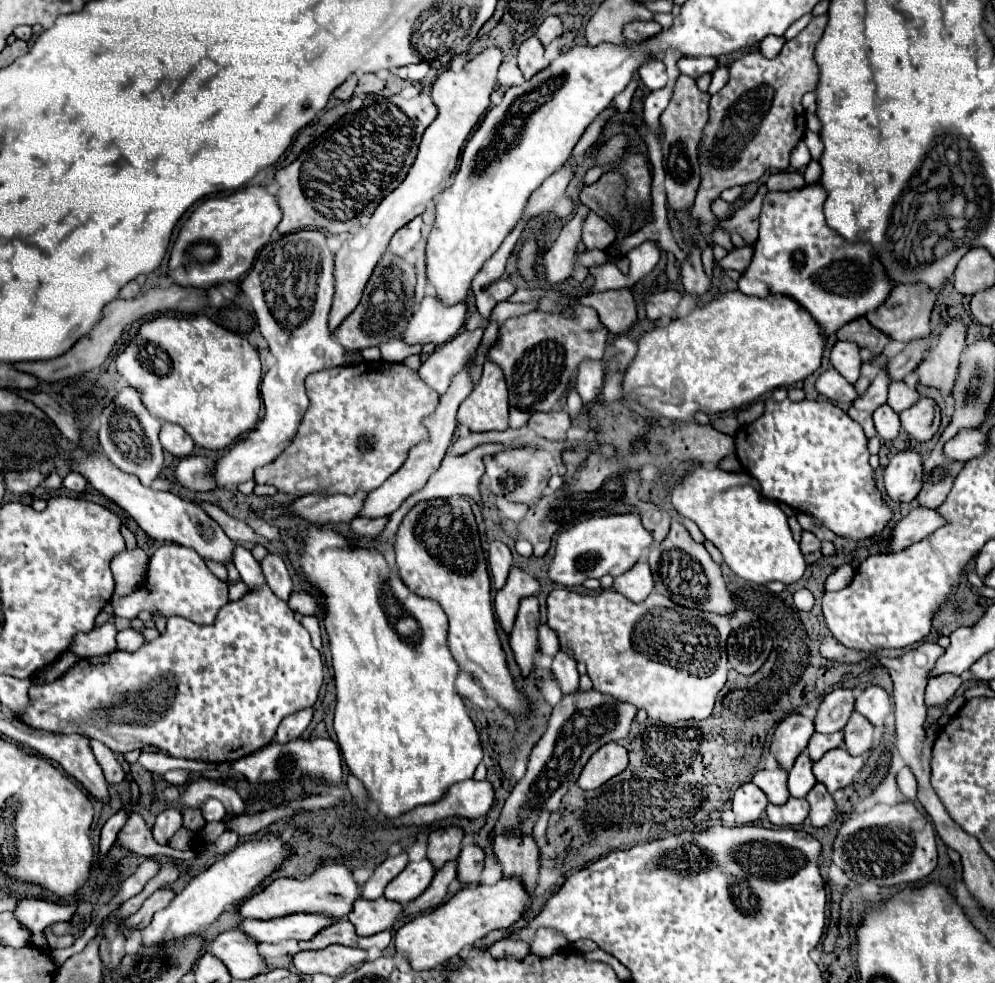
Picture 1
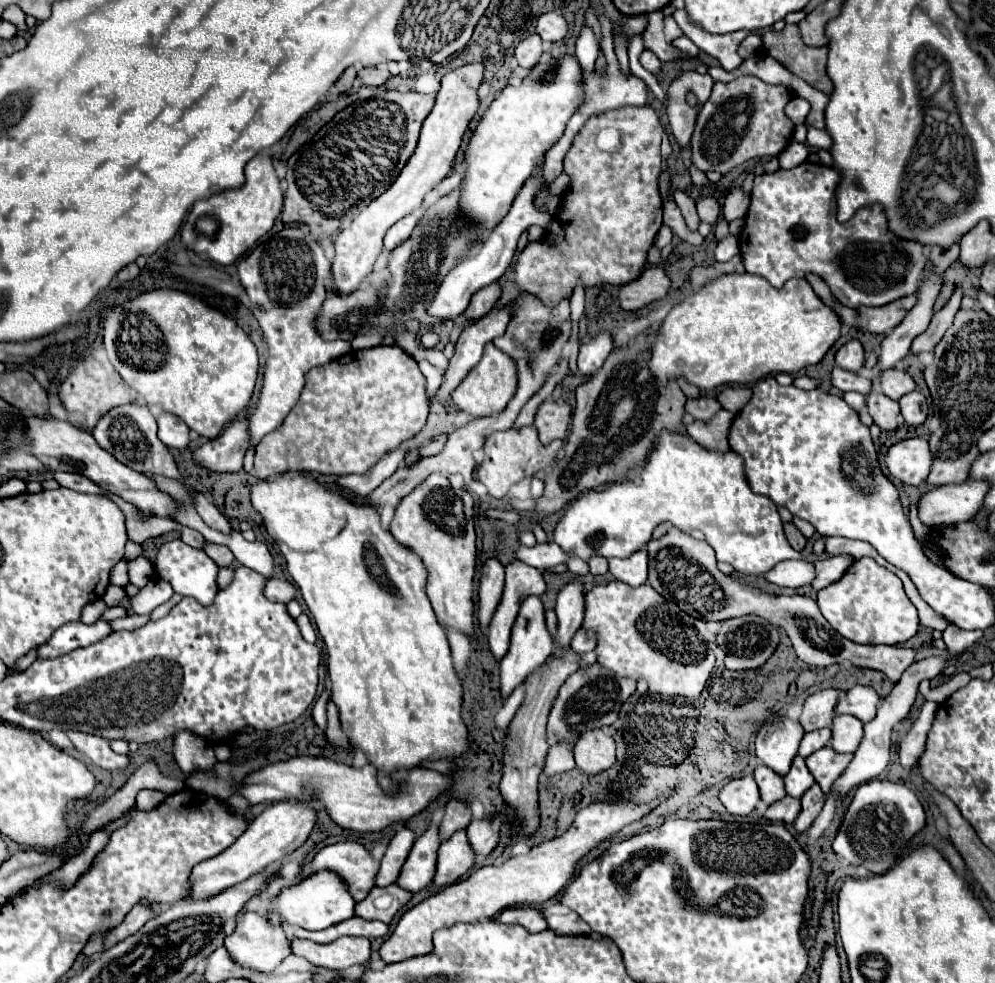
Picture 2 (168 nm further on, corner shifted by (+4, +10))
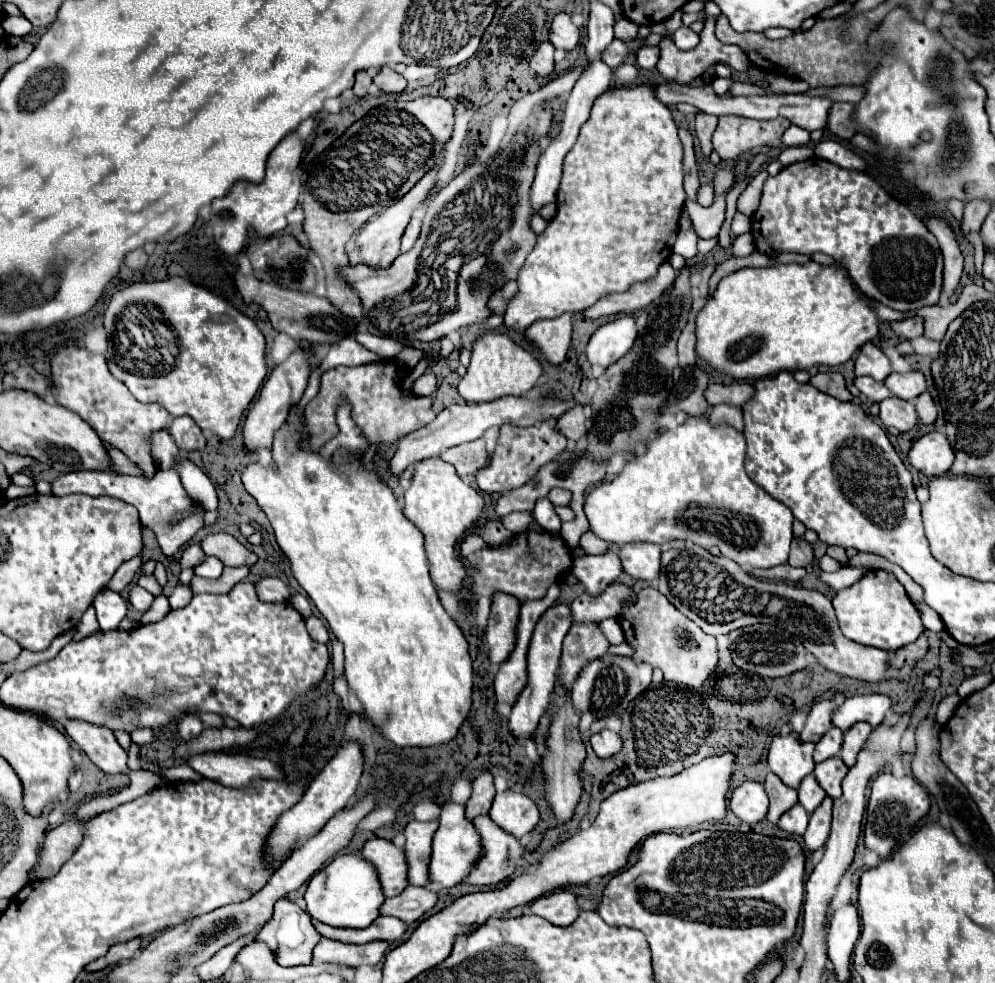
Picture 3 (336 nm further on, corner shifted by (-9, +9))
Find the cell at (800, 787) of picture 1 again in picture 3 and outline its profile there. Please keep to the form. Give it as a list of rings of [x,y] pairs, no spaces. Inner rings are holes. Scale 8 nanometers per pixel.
[[[814,775],[804,777],[804,781],[802,781],[800,787],[798,787],[798,803],[800,803],[808,813],[812,813],[812,811],[820,805],[820,801],[822,801],[824,797],[826,797],[826,795],[824,795],[824,789],[814,781]]]

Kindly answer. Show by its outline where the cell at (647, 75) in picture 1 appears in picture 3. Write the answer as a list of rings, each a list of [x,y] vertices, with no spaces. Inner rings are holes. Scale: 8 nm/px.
[[[640,45],[636,51],[636,65],[642,67],[642,69],[654,69],[656,63],[658,63],[658,57],[660,57],[660,51],[656,45]]]

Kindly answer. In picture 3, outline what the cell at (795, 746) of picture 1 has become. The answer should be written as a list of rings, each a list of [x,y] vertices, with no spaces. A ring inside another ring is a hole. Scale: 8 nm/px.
[[[796,735],[774,737],[768,751],[768,767],[780,777],[780,781],[792,789],[798,789],[800,781],[814,771],[814,743],[800,743]]]

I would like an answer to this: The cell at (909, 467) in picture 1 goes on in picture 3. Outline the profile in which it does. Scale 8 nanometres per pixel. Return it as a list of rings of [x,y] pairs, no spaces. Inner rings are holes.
[[[932,431],[912,445],[908,459],[912,467],[920,473],[928,477],[938,477],[950,471],[954,463],[954,451],[944,431]]]

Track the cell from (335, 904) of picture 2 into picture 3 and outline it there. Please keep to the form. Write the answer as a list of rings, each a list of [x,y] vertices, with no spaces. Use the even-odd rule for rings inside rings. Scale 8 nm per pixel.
[[[338,855],[328,867],[318,871],[304,895],[312,919],[328,923],[332,927],[368,927],[380,915],[380,903],[384,903],[384,891],[376,867],[360,855]]]

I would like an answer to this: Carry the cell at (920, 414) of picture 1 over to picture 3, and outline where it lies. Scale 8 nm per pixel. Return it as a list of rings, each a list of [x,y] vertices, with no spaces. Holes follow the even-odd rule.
[[[924,391],[920,397],[916,397],[914,405],[916,405],[916,411],[918,411],[920,423],[932,425],[936,421],[936,407],[934,407],[934,401],[932,401],[928,391]]]

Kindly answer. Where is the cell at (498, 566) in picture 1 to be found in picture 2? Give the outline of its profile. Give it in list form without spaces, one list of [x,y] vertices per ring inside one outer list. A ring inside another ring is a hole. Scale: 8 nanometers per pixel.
[[[493,556],[485,562],[479,578],[479,624],[487,626],[503,592],[503,564]]]

